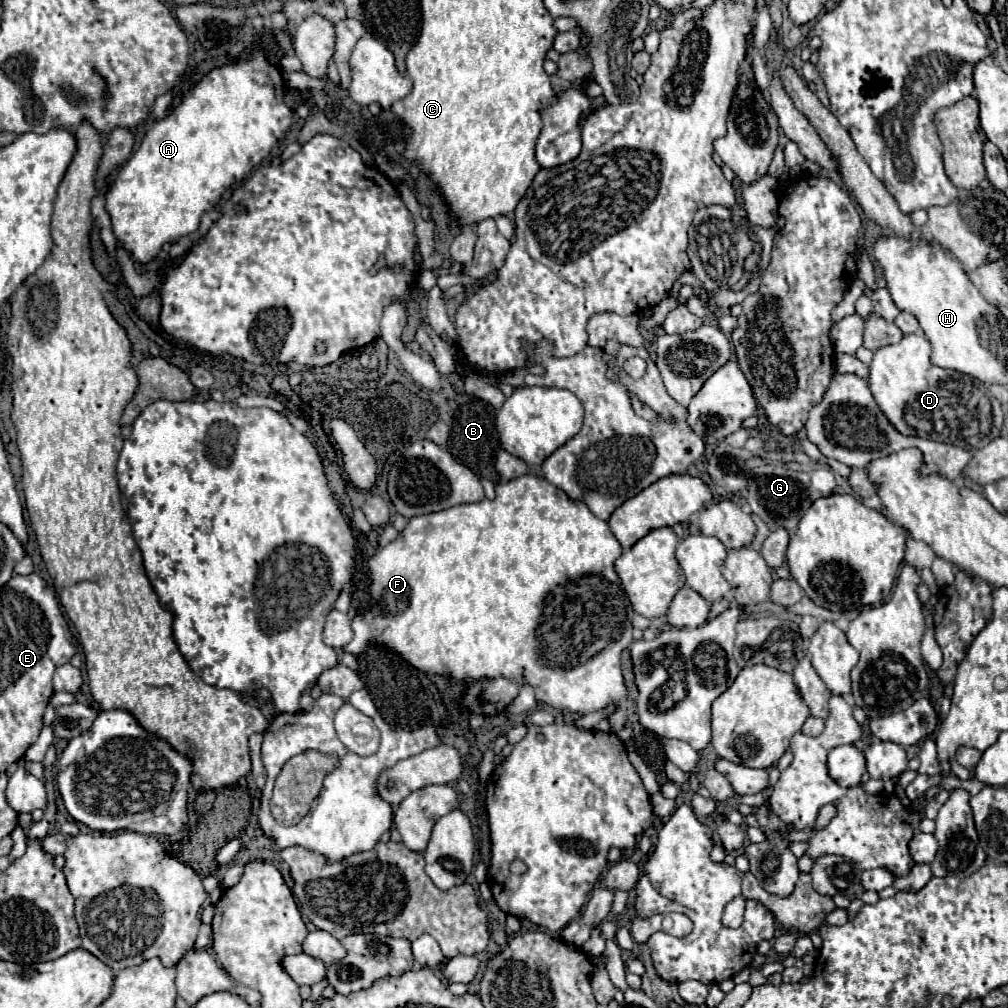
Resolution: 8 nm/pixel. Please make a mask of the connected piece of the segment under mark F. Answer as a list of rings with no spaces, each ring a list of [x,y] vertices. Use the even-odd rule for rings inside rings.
[[[525,474],[521,478],[509,480],[509,482],[499,482],[495,486],[497,498],[495,500],[481,500],[477,504],[459,504],[451,506],[449,510],[425,514],[411,518],[409,524],[401,530],[399,538],[381,546],[371,558],[369,558],[369,574],[371,574],[371,606],[367,612],[357,612],[351,620],[353,626],[353,640],[343,648],[345,652],[359,656],[363,654],[363,646],[367,642],[379,644],[381,648],[387,648],[393,654],[399,654],[407,664],[413,668],[427,672],[427,674],[437,674],[445,678],[453,678],[463,686],[469,686],[473,682],[481,682],[485,678],[497,678],[505,676],[517,686],[529,684],[535,690],[535,696],[539,702],[557,708],[557,710],[569,710],[575,714],[589,714],[603,710],[609,704],[621,704],[627,700],[627,686],[625,678],[621,674],[621,652],[629,646],[631,638],[631,618],[633,618],[633,608],[623,592],[621,580],[613,568],[613,562],[621,556],[621,546],[617,538],[609,532],[607,522],[599,520],[583,502],[569,500],[569,496],[555,488],[553,484],[545,482],[543,478],[535,474]],[[521,600],[553,600],[553,602],[535,602],[531,604],[531,612],[525,612],[521,624],[517,624],[519,616],[519,602]]]

